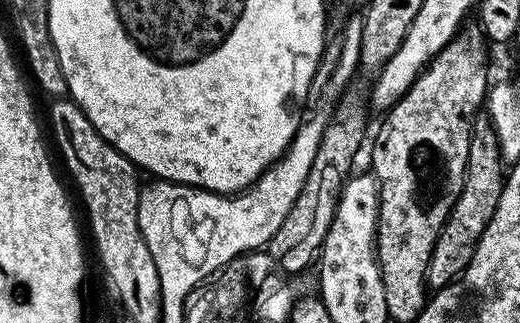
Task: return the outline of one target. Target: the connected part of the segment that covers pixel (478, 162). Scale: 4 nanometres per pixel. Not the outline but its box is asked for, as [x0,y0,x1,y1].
[426,118,504,289]

